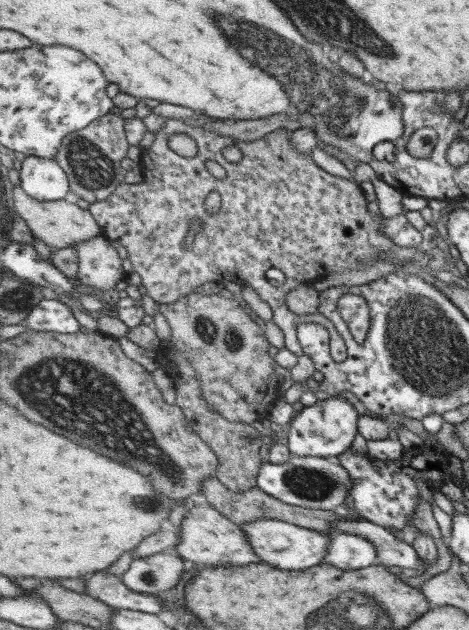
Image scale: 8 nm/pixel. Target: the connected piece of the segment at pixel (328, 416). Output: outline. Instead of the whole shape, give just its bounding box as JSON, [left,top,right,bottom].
[285,397,359,459]

